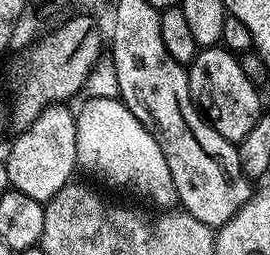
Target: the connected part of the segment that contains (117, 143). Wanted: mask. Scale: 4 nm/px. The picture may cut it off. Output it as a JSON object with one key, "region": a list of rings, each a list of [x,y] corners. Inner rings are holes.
{"region":[[[90,98],[83,104],[81,110],[75,111],[77,163],[101,174],[112,186],[127,188],[130,180],[136,179],[153,203],[161,202],[164,205],[161,207],[171,207],[176,189],[170,168],[166,168],[166,156],[162,156],[162,148],[158,148],[154,136],[146,132],[134,112],[127,110],[119,98]]]}

